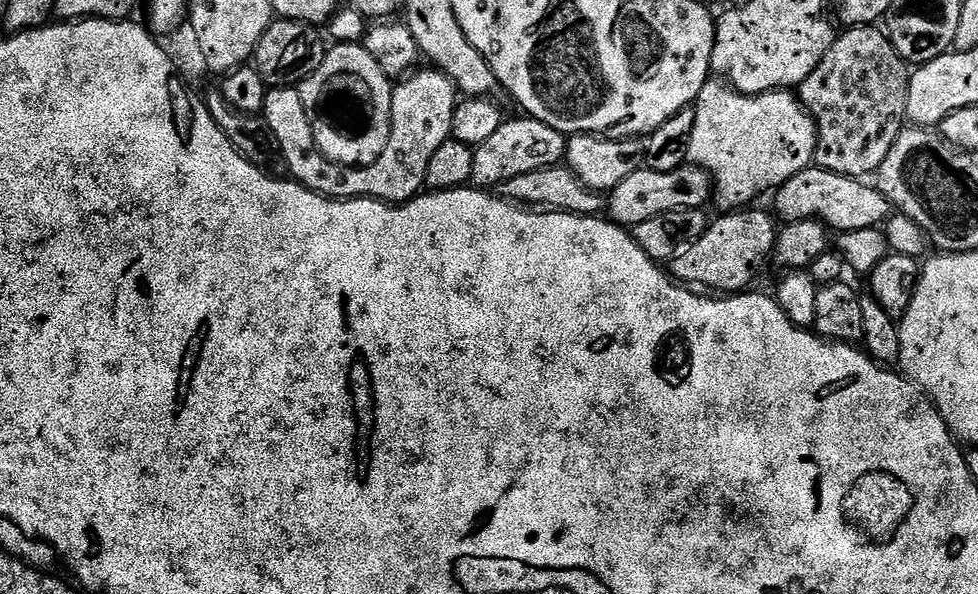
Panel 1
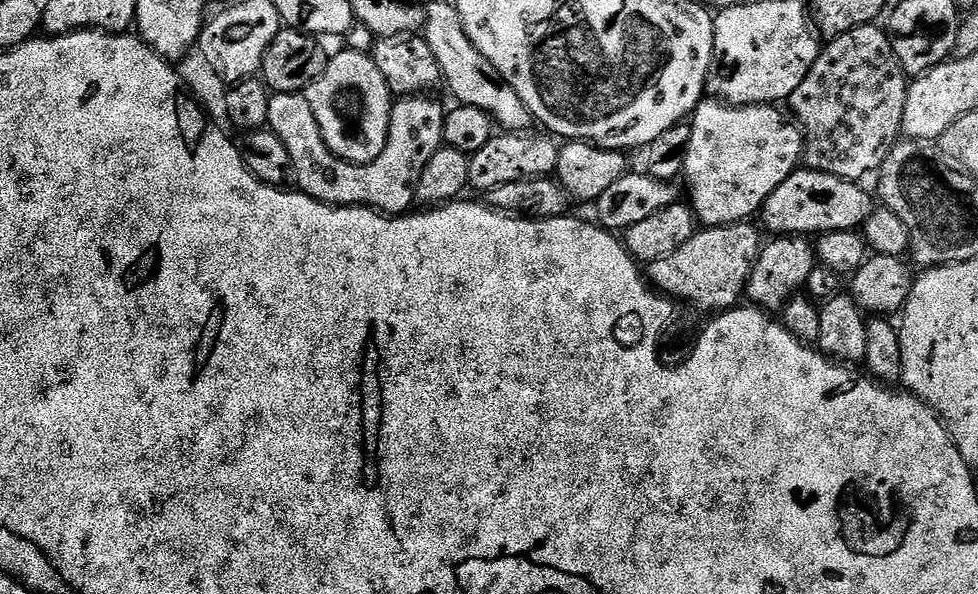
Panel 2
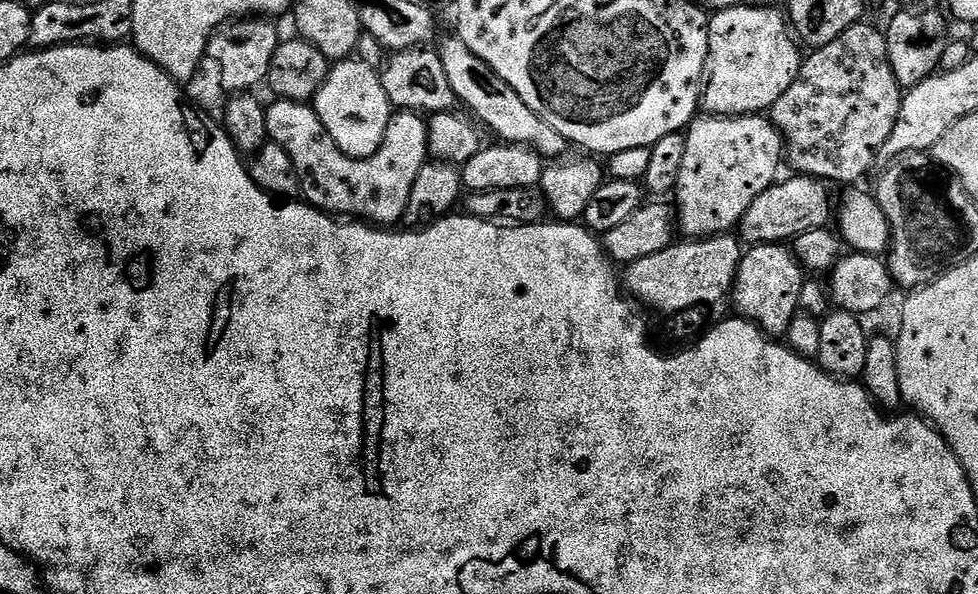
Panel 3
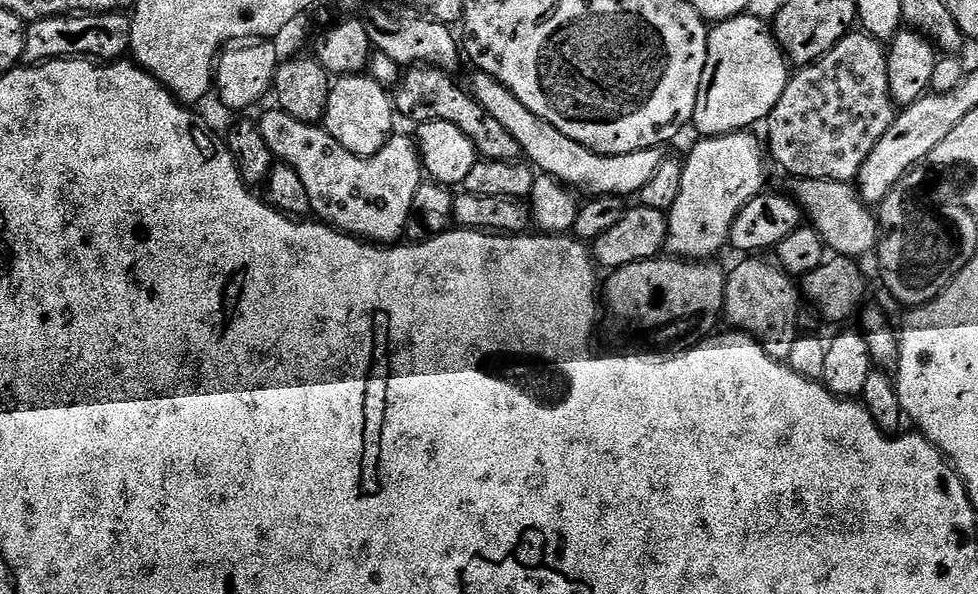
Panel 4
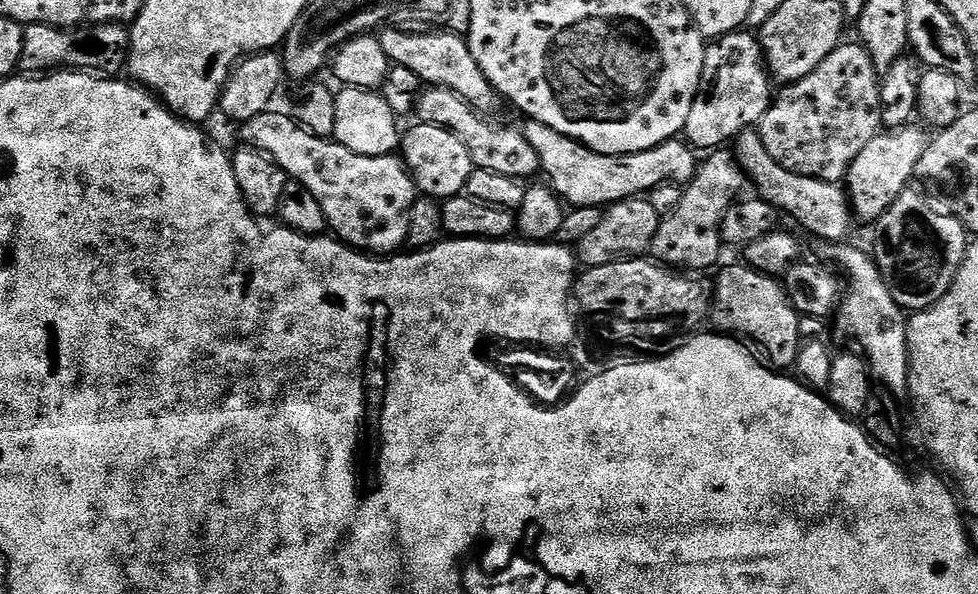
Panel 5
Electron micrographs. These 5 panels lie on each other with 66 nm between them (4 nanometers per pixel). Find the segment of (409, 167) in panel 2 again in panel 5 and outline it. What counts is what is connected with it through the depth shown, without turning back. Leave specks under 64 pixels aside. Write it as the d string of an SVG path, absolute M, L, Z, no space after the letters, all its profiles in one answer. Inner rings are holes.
M269 110L250 118L239 129L245 145L267 152L275 164L282 166L289 180L297 180L314 198L326 214L329 229L349 248L355 248L365 254L392 254L405 247L408 238L408 219L410 206L416 201L418 189L412 181L407 166L399 155L363 156L346 150L335 138L324 139L304 128L299 121L293 120L287 111Z

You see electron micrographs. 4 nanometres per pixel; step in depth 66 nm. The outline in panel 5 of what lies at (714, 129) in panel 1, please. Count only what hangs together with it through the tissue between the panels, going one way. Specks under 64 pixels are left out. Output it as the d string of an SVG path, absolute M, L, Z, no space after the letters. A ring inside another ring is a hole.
M716 150L709 156L712 157L697 167L696 177L684 188L678 210L659 221L650 249L651 255L659 263L665 266L685 264L693 268L688 270L696 274L700 274L703 268L717 267L716 259L722 249L720 223L726 210L741 195L739 192L746 185L746 177L731 151Z

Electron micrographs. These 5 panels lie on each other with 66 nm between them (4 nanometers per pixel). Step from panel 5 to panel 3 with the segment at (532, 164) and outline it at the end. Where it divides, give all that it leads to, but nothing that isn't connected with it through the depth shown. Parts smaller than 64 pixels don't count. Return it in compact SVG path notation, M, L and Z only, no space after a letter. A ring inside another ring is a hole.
M432 46L407 48L391 53L380 72L380 81L393 109L402 112L415 112L431 118L439 112L453 111L458 104L454 89L450 86L450 78L446 78L439 51Z

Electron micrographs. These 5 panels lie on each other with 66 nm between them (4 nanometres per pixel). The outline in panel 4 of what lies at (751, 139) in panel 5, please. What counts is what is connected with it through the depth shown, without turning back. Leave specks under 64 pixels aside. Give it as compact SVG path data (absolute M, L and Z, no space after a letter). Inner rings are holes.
M797 179L792 188L791 195L795 203L802 209L803 215L810 219L811 227L815 228L818 235L824 239L825 249L831 250L836 256L847 256L849 258L861 258L867 252L877 251L878 241L882 236L882 228L878 223L873 209L860 197L859 191L849 182L838 182L837 180L802 180Z

